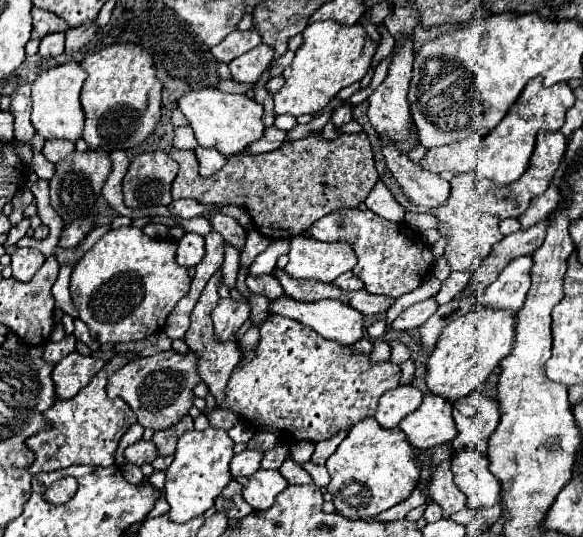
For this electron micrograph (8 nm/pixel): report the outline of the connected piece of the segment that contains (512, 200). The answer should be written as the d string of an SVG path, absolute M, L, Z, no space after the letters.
M541 131L537 133L535 151L521 179L509 185L495 185L491 179L479 179L475 173L463 173L453 177L447 201L431 209L431 215L441 221L437 231L443 239L447 239L443 257L447 259L451 271L477 271L481 261L491 253L491 247L503 239L499 223L507 217L519 217L529 207L529 201L549 187L553 173L563 159L563 153L565 137L561 137L561 131Z

